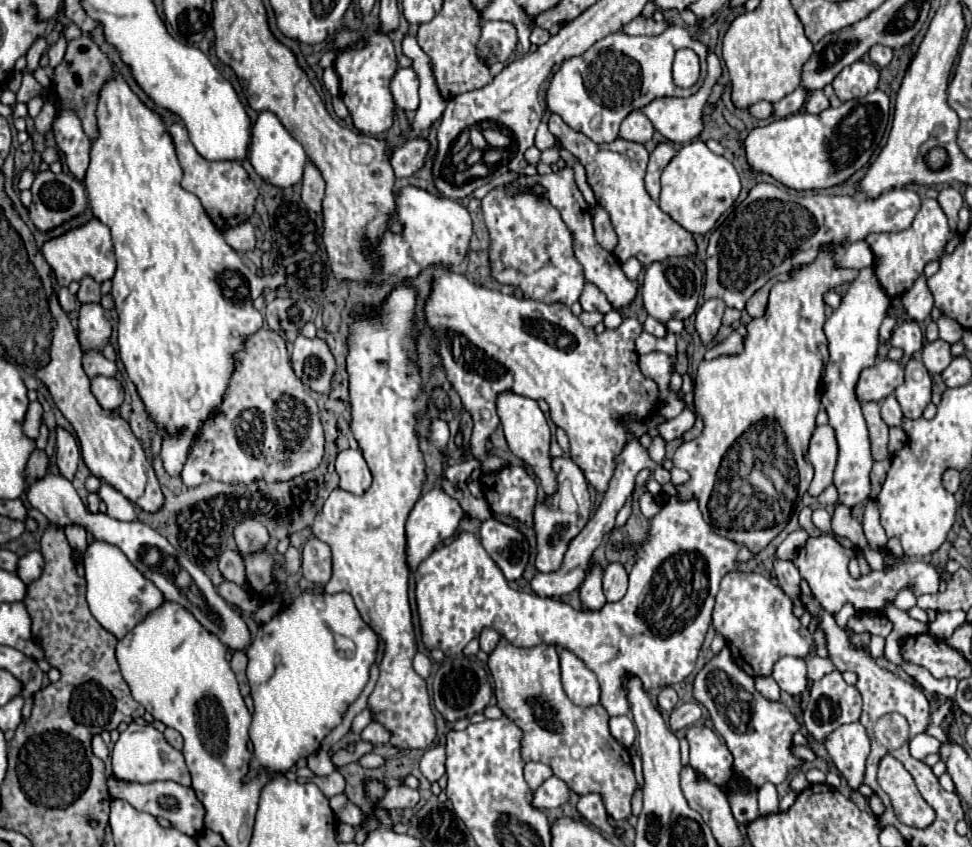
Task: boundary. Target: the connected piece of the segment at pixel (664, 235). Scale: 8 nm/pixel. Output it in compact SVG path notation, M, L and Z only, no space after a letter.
M557 114L549 116L549 130L553 136L561 140L563 148L567 148L583 164L587 172L587 182L595 192L597 204L609 212L611 224L619 236L619 244L613 250L619 262L625 262L633 256L647 268L653 262L661 262L669 256L697 254L697 244L693 234L681 228L671 216L667 216L643 186L643 176L649 161L649 152L645 150L643 144L617 138L611 144L597 146L585 134L569 128L563 122L563 118Z

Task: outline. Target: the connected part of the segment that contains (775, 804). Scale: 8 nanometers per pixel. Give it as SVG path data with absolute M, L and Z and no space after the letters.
M765 784L759 788L759 814L775 814L779 812L779 796L773 784Z

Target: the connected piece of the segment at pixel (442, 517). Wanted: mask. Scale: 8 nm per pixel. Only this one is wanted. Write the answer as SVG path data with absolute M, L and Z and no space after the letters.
M433 488L429 492L425 492L417 504L413 506L409 518L407 518L407 526L405 526L405 534L407 534L407 546L405 546L405 556L407 556L407 566L409 570L417 570L417 566L437 548L441 546L447 538L451 538L461 522L461 518L465 516L465 512L461 510L459 502L453 500L449 494L445 494L443 488Z

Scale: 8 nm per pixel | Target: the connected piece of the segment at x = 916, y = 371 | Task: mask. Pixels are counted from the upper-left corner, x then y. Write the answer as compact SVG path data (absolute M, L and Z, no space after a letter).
M911 358L905 364L905 382L895 390L895 398L901 404L901 410L907 418L921 418L925 406L931 402L931 376L929 376L927 368L923 366L923 362L917 362Z

